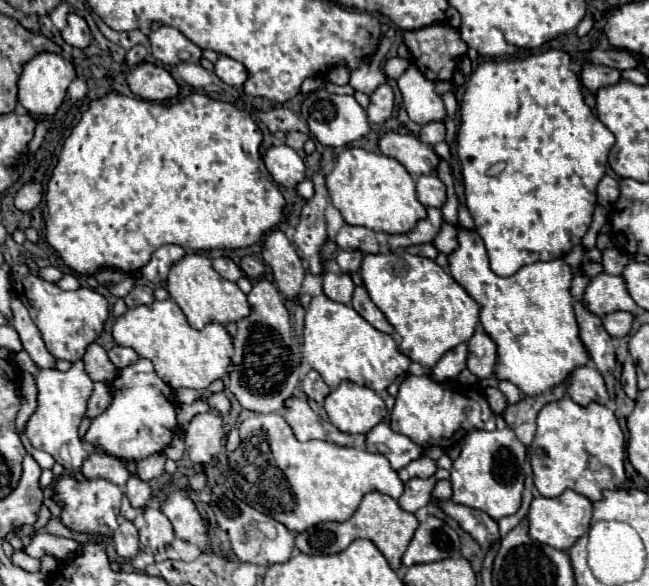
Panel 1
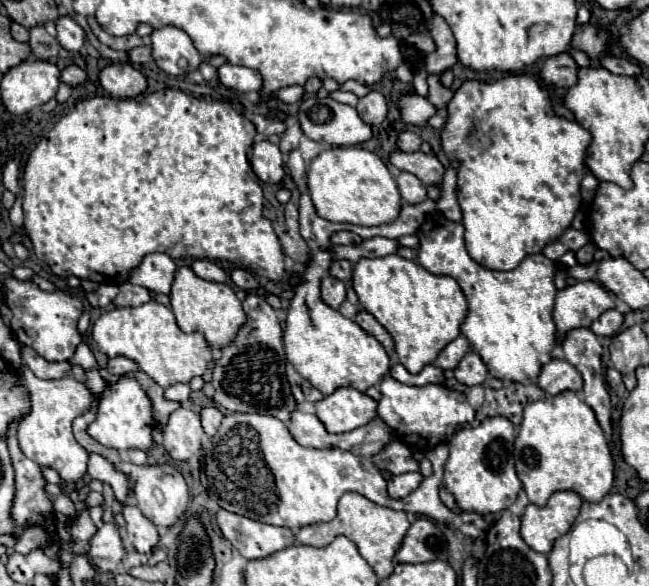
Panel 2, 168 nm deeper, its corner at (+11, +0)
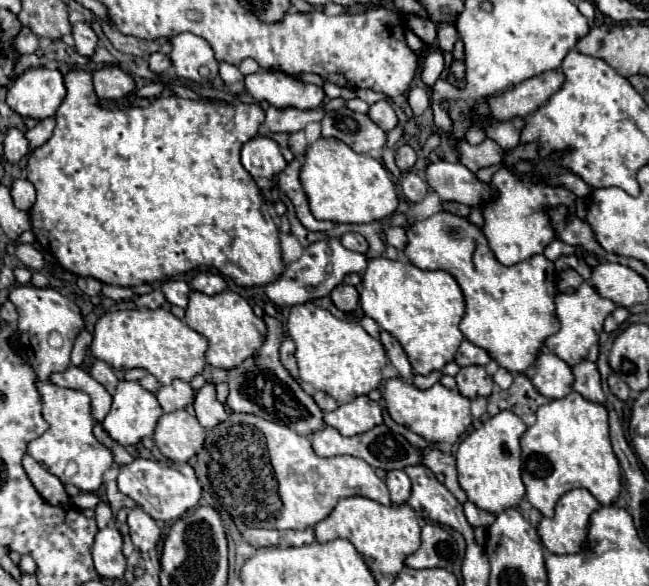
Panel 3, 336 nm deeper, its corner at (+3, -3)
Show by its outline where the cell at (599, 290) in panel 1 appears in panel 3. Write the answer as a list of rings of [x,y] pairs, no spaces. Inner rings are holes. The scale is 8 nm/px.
[[[582,284],[574,294],[558,294],[556,296],[556,314],[560,320],[560,330],[546,338],[544,346],[550,348],[564,362],[574,366],[580,360],[596,360],[598,358],[598,336],[602,332],[604,318],[612,314],[616,304],[608,298],[602,298],[590,284]]]

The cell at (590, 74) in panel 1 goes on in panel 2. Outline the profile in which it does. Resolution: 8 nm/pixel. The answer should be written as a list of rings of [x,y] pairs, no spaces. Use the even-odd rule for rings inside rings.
[[[560,53],[544,59],[538,69],[538,77],[548,87],[572,87],[578,81],[578,67],[568,53]]]

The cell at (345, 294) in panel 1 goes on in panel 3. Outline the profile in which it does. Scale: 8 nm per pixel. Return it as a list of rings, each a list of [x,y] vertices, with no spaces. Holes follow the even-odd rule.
[[[340,284],[330,294],[334,306],[342,312],[354,312],[358,308],[358,290],[348,284]]]

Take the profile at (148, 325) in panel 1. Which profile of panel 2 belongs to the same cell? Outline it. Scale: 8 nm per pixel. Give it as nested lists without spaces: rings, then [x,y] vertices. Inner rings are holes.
[[[148,301],[140,307],[118,307],[100,315],[92,325],[92,339],[98,351],[110,359],[124,355],[136,361],[140,371],[150,375],[164,389],[172,383],[188,383],[192,377],[202,375],[212,359],[204,335],[180,331],[172,311],[156,301]]]

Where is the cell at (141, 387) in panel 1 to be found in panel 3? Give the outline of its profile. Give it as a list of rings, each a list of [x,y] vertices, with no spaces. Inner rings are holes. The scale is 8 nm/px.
[[[122,380],[122,382],[118,384],[118,390],[116,390],[114,398],[112,398],[112,408],[110,408],[110,412],[106,414],[106,418],[102,420],[102,428],[104,428],[104,430],[108,432],[108,436],[110,436],[112,440],[116,440],[118,444],[122,444],[122,446],[134,444],[134,446],[136,446],[136,444],[142,442],[142,438],[154,434],[156,422],[158,422],[158,418],[160,418],[162,414],[164,414],[164,412],[162,412],[160,404],[158,404],[156,394],[144,390],[138,382],[126,382],[126,380]]]

